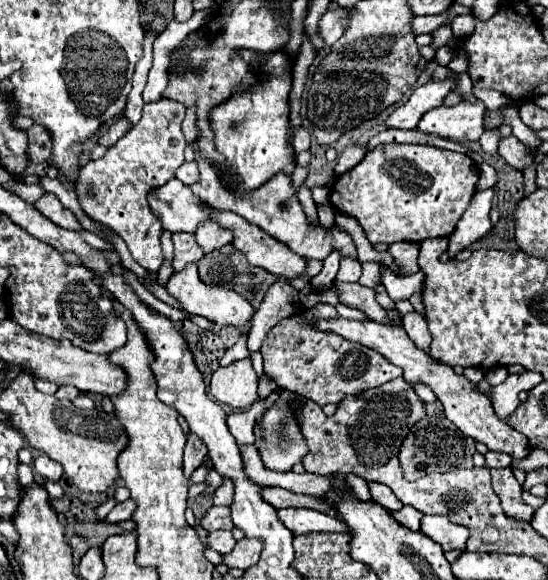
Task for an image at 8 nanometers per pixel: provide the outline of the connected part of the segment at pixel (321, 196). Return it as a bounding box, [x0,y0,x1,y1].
[311,188,333,208]

